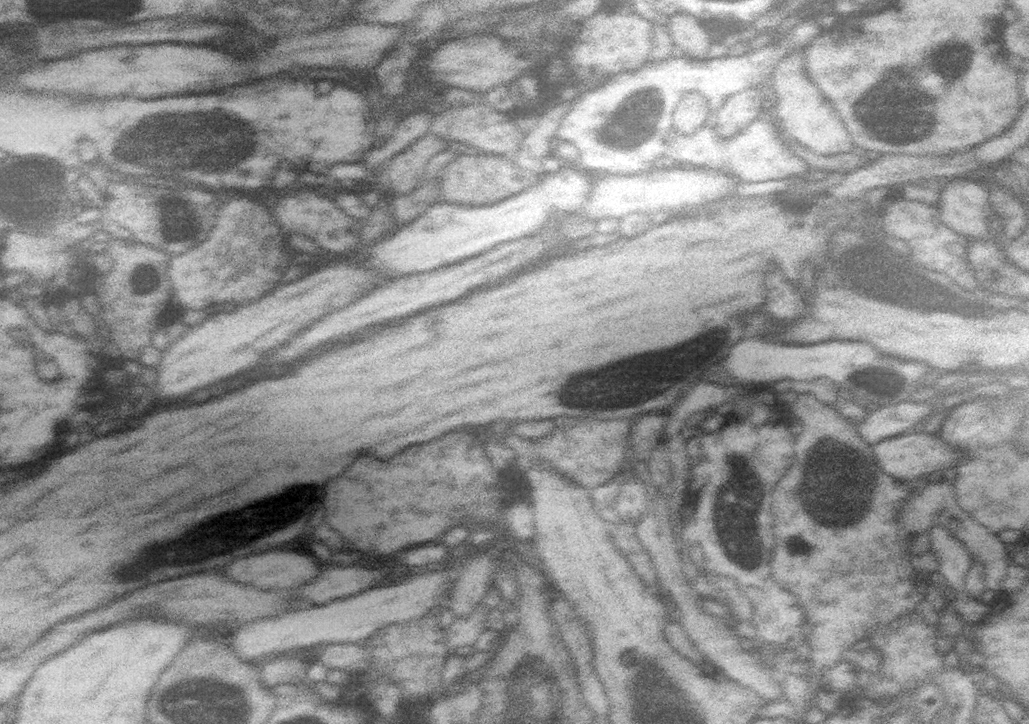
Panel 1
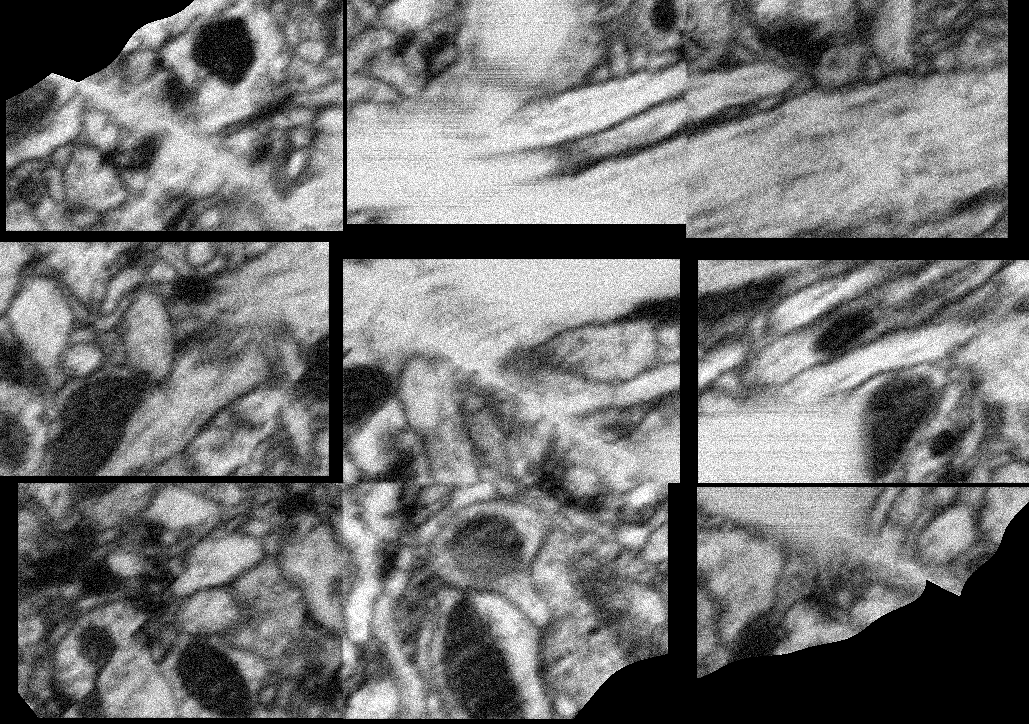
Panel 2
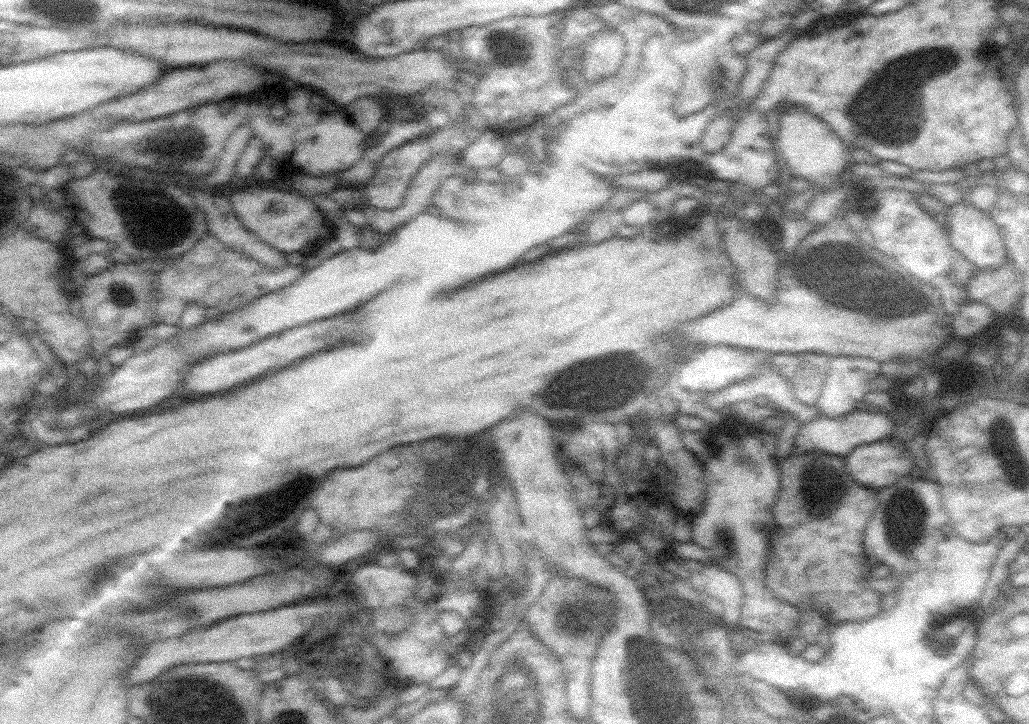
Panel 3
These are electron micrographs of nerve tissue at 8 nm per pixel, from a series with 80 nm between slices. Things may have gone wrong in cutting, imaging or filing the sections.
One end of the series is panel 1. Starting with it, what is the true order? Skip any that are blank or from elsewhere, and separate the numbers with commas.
1, 3, 2

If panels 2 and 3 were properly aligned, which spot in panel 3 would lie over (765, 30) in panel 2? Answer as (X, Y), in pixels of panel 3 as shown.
(29, 381)

